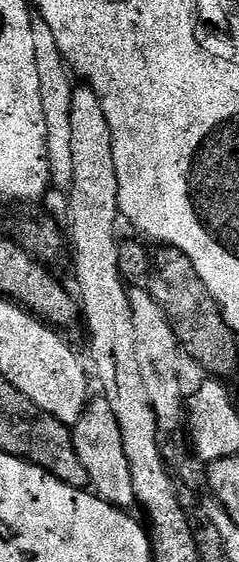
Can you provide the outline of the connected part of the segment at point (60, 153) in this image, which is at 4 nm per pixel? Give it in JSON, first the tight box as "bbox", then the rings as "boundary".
{"bbox":[31,16,75,190],"boundary":[[[33,16],[31,21],[33,34],[34,57],[37,62],[38,83],[42,98],[42,113],[46,120],[47,163],[51,171],[51,184],[61,190],[67,190],[72,185],[74,175],[74,157],[71,152],[70,108],[75,91],[74,83],[70,81],[70,71],[67,63],[58,49],[58,41],[51,32],[44,18]]]}

